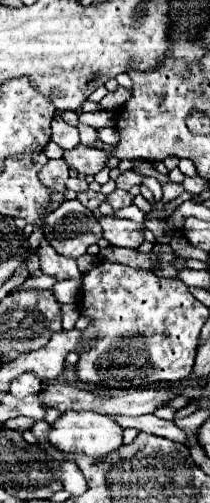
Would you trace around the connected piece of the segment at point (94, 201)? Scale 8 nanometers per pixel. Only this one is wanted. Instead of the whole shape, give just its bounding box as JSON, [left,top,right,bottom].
[77,191,107,211]

